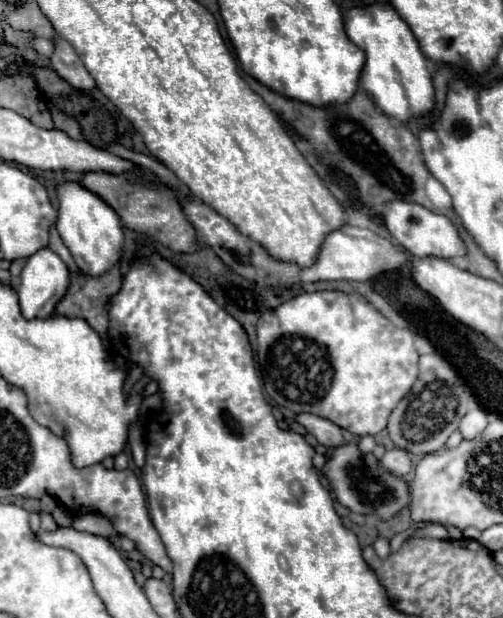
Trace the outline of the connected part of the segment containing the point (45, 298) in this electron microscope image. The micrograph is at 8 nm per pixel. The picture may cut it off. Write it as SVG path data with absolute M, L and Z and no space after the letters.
M50 249L36 251L24 265L20 273L20 285L18 285L18 297L20 297L20 309L26 319L34 317L50 317L54 309L58 307L58 301L62 301L62 293L66 293L66 285L70 285L70 271L64 265L64 261Z

